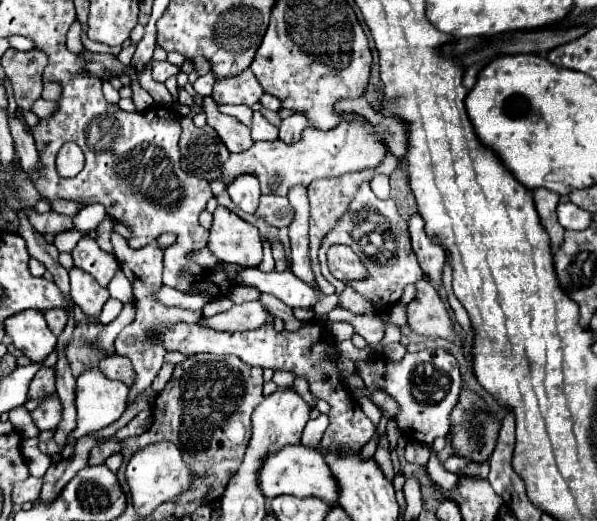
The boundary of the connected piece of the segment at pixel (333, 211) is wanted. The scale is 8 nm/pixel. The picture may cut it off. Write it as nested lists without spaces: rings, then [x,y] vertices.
[[[388,153],[388,159],[384,159],[384,163],[380,163],[380,167],[376,167],[376,169],[356,171],[356,173],[348,173],[348,175],[342,175],[342,177],[336,177],[336,179],[316,179],[312,185],[308,185],[308,199],[310,199],[310,257],[312,257],[312,269],[314,269],[316,283],[324,294],[334,294],[335,288],[322,275],[320,263],[318,263],[318,249],[320,249],[322,239],[336,225],[338,217],[344,215],[344,211],[348,209],[352,197],[358,191],[358,183],[370,181],[376,173],[390,175],[396,169],[396,165],[398,165],[398,159],[392,153]]]

